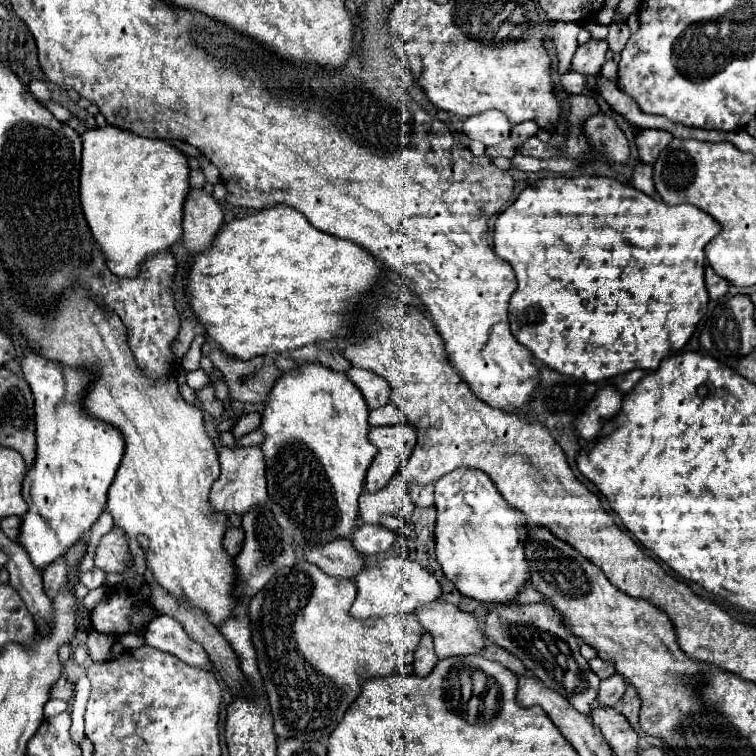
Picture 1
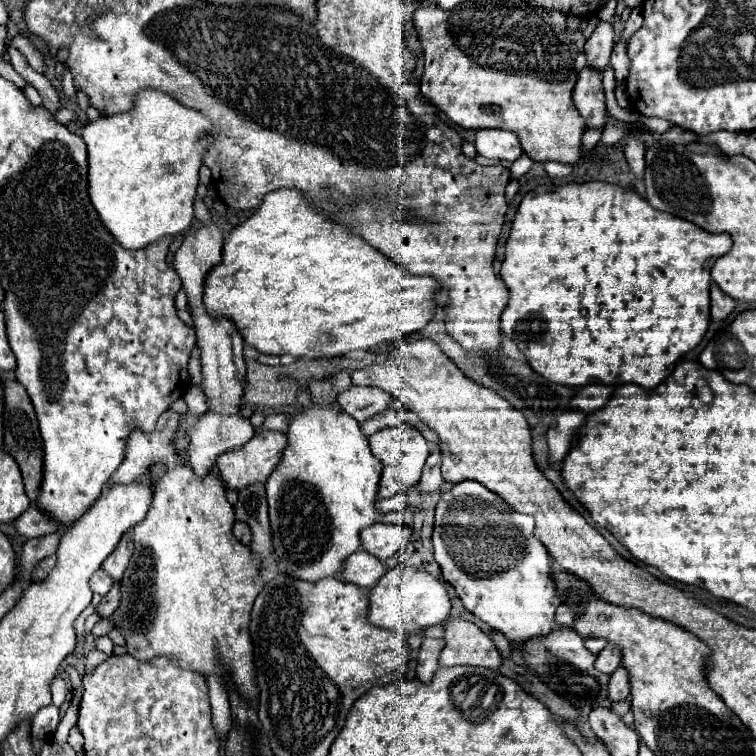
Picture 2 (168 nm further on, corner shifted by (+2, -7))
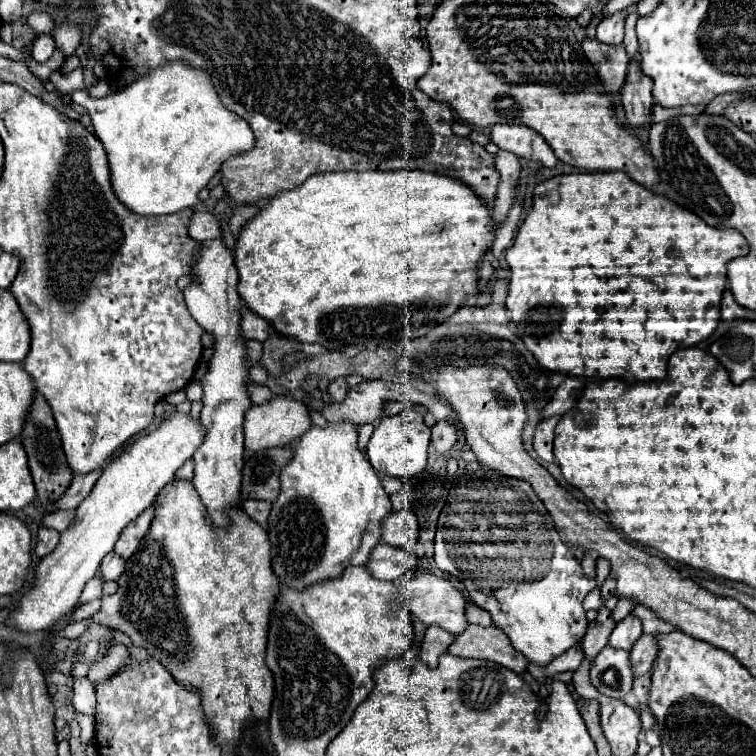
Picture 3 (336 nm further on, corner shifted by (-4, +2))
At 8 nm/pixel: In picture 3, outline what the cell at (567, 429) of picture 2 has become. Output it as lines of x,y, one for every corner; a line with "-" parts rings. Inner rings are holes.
552,415
548,419
542,419
536,435
534,435
534,449
540,455
540,459
544,461
554,461
554,453
552,453
552,441
554,441
554,429
558,425
558,421
562,419
562,415

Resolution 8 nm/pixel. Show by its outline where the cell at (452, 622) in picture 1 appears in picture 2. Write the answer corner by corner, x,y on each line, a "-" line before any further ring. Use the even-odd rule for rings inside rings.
450,618
444,640
446,646
440,654
440,666
484,666
490,670
502,666
502,656
490,636
472,622

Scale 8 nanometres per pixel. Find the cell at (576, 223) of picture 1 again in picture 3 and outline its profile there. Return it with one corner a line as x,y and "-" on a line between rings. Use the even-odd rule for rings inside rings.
572,173
572,175
558,175
542,183
536,189
532,211
524,219
516,241
512,247
506,249
506,263
510,265
510,289
506,297
506,307
510,311
512,323
516,325
516,333
524,339
528,351
536,357
536,361
550,369
560,371
574,377
622,377
630,381
638,379
666,379
666,359
678,349
696,346
716,329
720,314
720,299
722,291
726,289
726,263
734,257
746,255
750,249
744,235
736,229
714,229
698,215
678,207
674,201
666,199
664,195
652,193
650,189
638,185
624,173

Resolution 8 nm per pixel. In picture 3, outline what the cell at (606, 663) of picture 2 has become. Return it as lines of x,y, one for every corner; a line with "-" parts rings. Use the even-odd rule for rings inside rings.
628,615
626,619
622,619
622,621
614,627
614,631
612,631
610,637
608,637
608,645
610,645
610,647
616,647
616,649
630,651
632,645
636,643
636,639
638,639
640,635
642,635
642,623
640,623
640,619

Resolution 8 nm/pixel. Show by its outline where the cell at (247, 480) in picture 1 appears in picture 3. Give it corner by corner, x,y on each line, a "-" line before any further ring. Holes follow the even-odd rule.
274,397
272,401
268,401
264,405
254,405
246,413
244,447
252,453
272,449
272,447
286,447
288,443
296,441
302,433
306,433
310,429
310,425
312,423
310,423
308,409
300,401
294,401
290,397

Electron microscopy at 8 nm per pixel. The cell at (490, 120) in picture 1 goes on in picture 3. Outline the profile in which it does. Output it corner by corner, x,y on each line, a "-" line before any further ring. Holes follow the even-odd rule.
494,125
490,131
492,143
496,143
502,151
510,151
518,157
542,161
544,167
554,167
558,159
542,141
542,135
534,133
534,129
524,125

